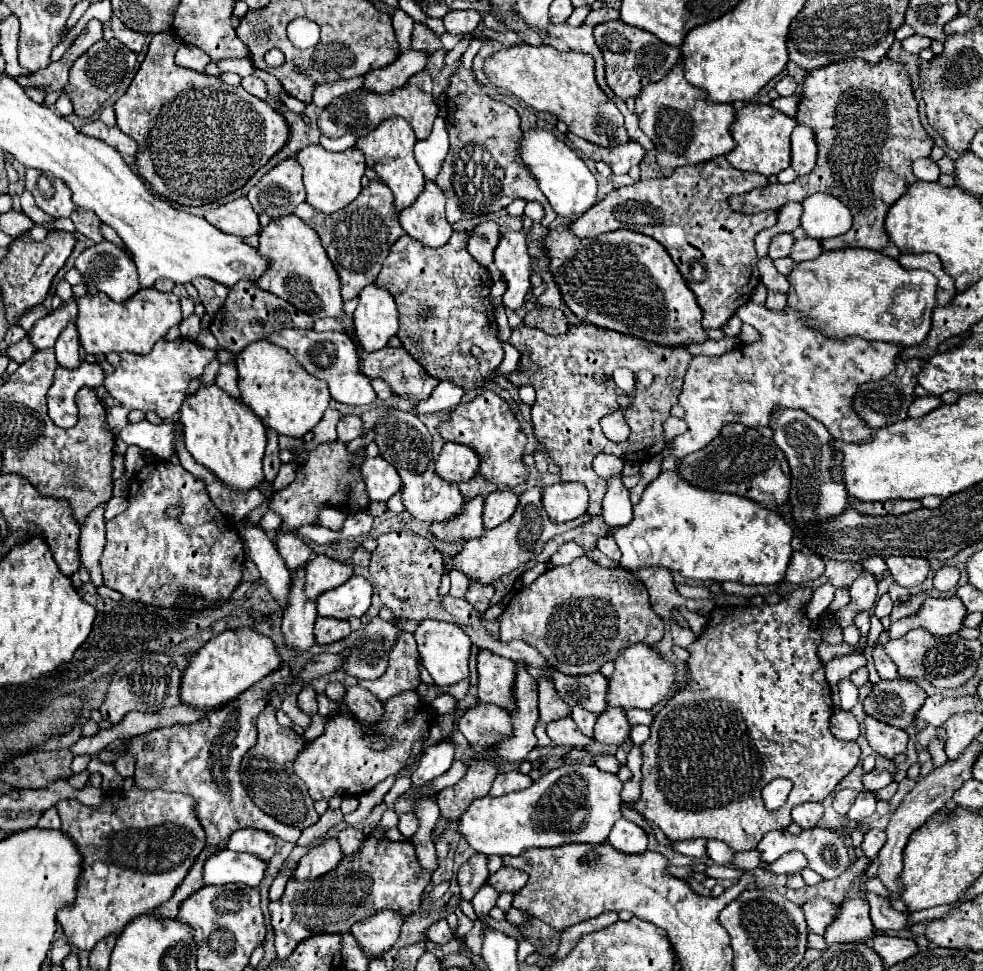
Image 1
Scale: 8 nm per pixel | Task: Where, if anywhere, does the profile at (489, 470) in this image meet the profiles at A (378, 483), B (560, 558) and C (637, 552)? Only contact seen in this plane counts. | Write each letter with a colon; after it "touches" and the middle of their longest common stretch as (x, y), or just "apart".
A: apart
B: apart
C: apart

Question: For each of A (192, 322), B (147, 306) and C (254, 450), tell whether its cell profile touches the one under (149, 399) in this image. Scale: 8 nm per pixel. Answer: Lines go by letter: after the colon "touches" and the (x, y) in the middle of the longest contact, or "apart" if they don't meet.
A: touches (187, 338)
B: touches (141, 354)
C: touches (182, 403)

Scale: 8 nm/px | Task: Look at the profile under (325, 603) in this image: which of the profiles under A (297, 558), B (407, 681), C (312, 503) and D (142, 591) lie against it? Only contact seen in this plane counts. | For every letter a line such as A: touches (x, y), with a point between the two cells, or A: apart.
A: apart
B: apart
C: apart
D: apart

